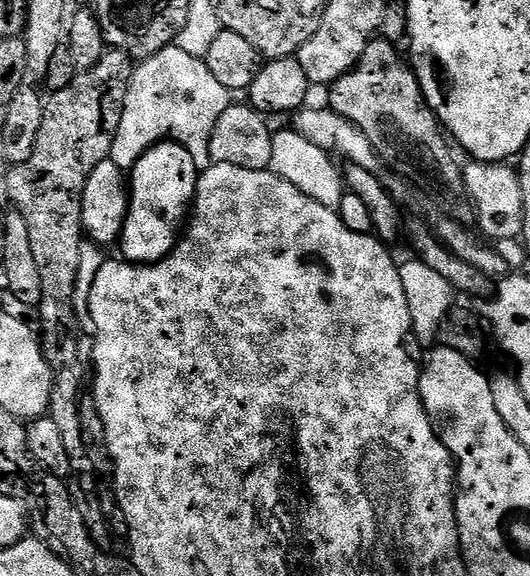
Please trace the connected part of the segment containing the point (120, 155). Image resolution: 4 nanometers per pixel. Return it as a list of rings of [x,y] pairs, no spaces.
[[[175,43],[165,45],[153,57],[145,57],[133,68],[132,78],[128,80],[128,94],[122,111],[122,123],[118,127],[118,135],[114,135],[111,160],[120,169],[130,171],[138,163],[140,156],[159,141],[177,141],[186,151],[190,151],[190,159],[194,159],[194,167],[198,171],[213,165],[210,155],[210,135],[214,131],[214,123],[222,116],[222,111],[230,103],[230,91],[214,79],[210,67],[206,67],[203,57],[186,55]]]

